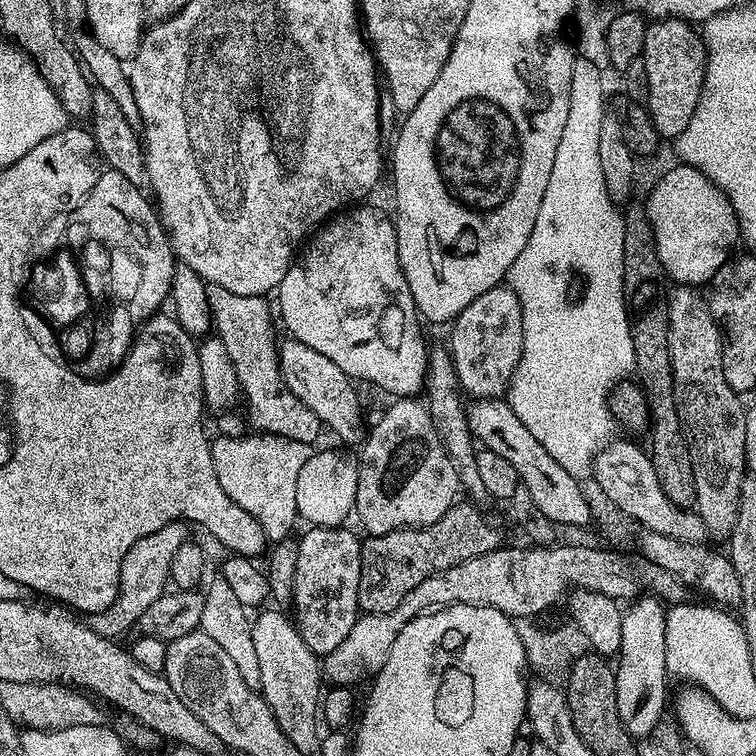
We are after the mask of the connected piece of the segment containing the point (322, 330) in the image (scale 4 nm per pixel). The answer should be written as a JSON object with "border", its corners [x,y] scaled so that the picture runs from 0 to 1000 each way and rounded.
{"border":[[[481,272],[440,284],[388,343],[368,382],[368,418],[376,422],[385,448],[437,474],[467,504],[488,503],[505,517],[515,519],[515,525],[540,526],[561,512],[567,456],[556,446],[558,423],[532,362],[520,287],[515,282],[512,286],[503,275],[476,274]]]}

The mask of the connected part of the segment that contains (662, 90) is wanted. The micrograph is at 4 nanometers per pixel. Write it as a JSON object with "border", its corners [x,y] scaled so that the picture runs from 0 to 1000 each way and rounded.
{"border":[[[862,26],[852,40],[852,67],[849,78],[854,87],[854,114],[857,124],[854,128],[854,142],[860,156],[865,161],[865,172],[884,188],[893,187],[902,172],[913,163],[913,156],[918,156],[918,146],[923,140],[923,130],[929,124],[931,112],[931,94],[937,73],[931,65],[931,54],[927,44],[921,42],[914,30],[907,26]]]}

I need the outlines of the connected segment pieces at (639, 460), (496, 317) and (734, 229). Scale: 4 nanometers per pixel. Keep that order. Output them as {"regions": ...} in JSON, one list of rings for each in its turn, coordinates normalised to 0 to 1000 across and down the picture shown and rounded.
{"regions":[[[[811,579],[791,599],[794,612],[787,618],[786,639],[803,647],[815,665],[828,673],[832,689],[844,688],[856,702],[881,706],[909,720],[933,718],[937,702],[929,685],[915,672],[898,672],[881,659],[876,643],[870,643],[870,627],[865,627],[861,602],[831,582]]],[[[671,378],[643,384],[597,425],[597,434],[595,464],[610,515],[624,526],[665,525],[690,463],[690,405],[685,389]]],[[[896,216],[893,221],[876,229],[873,239],[858,251],[857,270],[854,269],[857,292],[865,304],[865,320],[880,366],[899,378],[931,378],[970,337],[968,327],[979,317],[976,288],[956,251],[938,233],[929,230],[929,225],[901,216]]]]}

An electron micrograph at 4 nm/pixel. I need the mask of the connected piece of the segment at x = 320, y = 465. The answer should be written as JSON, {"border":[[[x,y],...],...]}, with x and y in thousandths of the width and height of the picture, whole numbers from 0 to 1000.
{"border":[[[414,597],[405,616],[394,627],[394,648],[392,649],[392,676],[398,689],[426,698],[442,698],[456,692],[462,681],[467,681],[474,653],[474,627],[476,611],[470,602],[460,598]]]}

